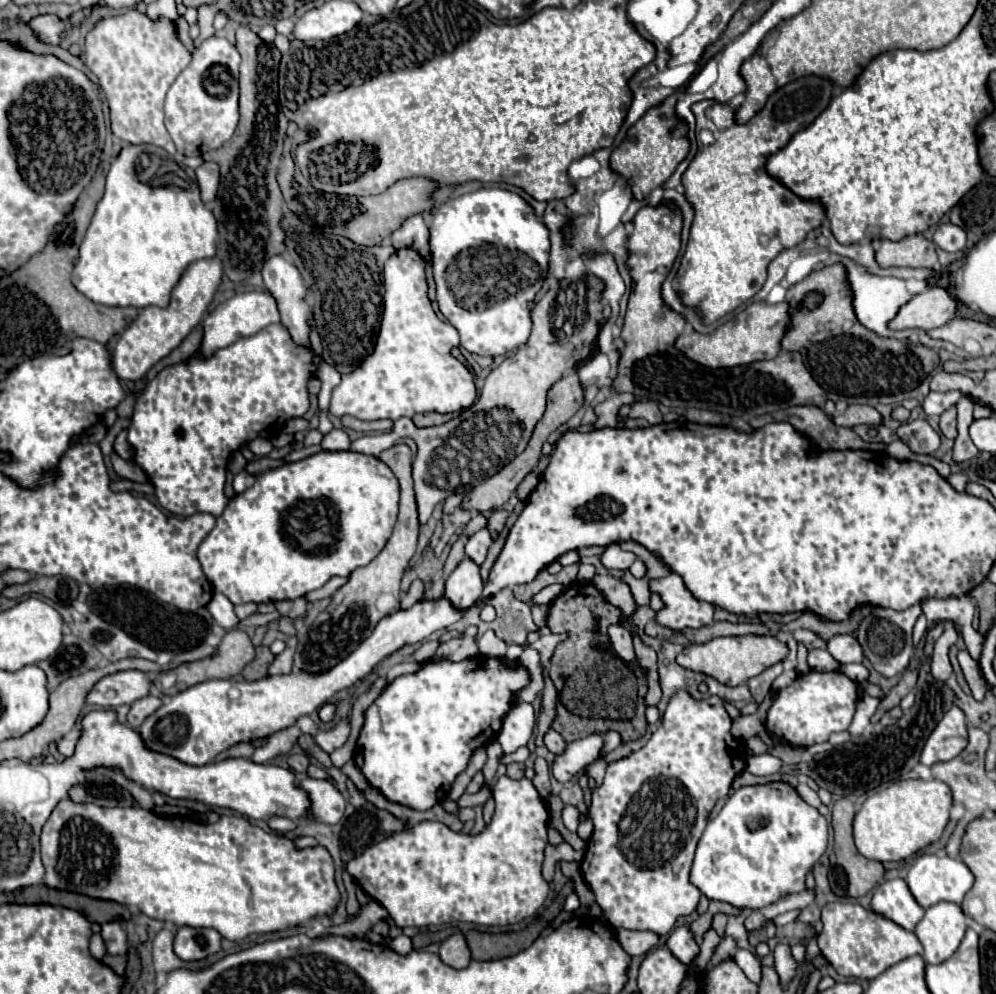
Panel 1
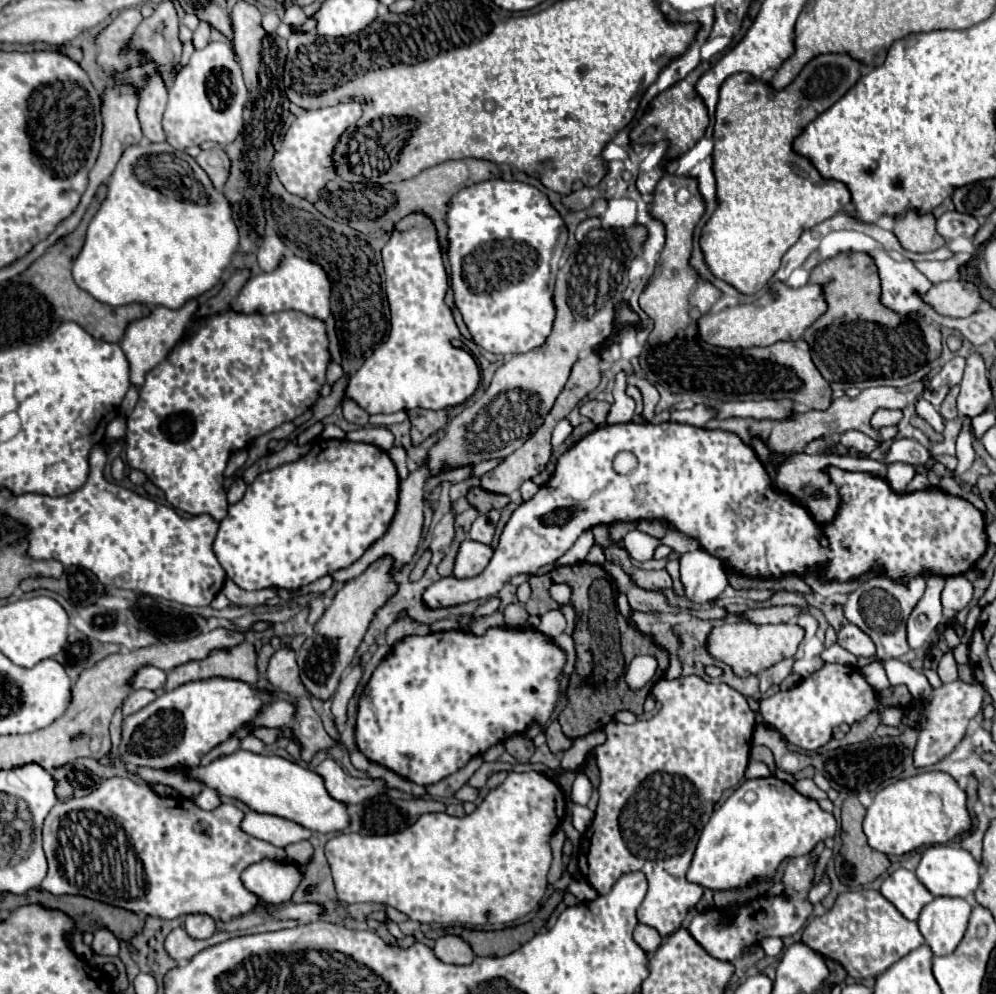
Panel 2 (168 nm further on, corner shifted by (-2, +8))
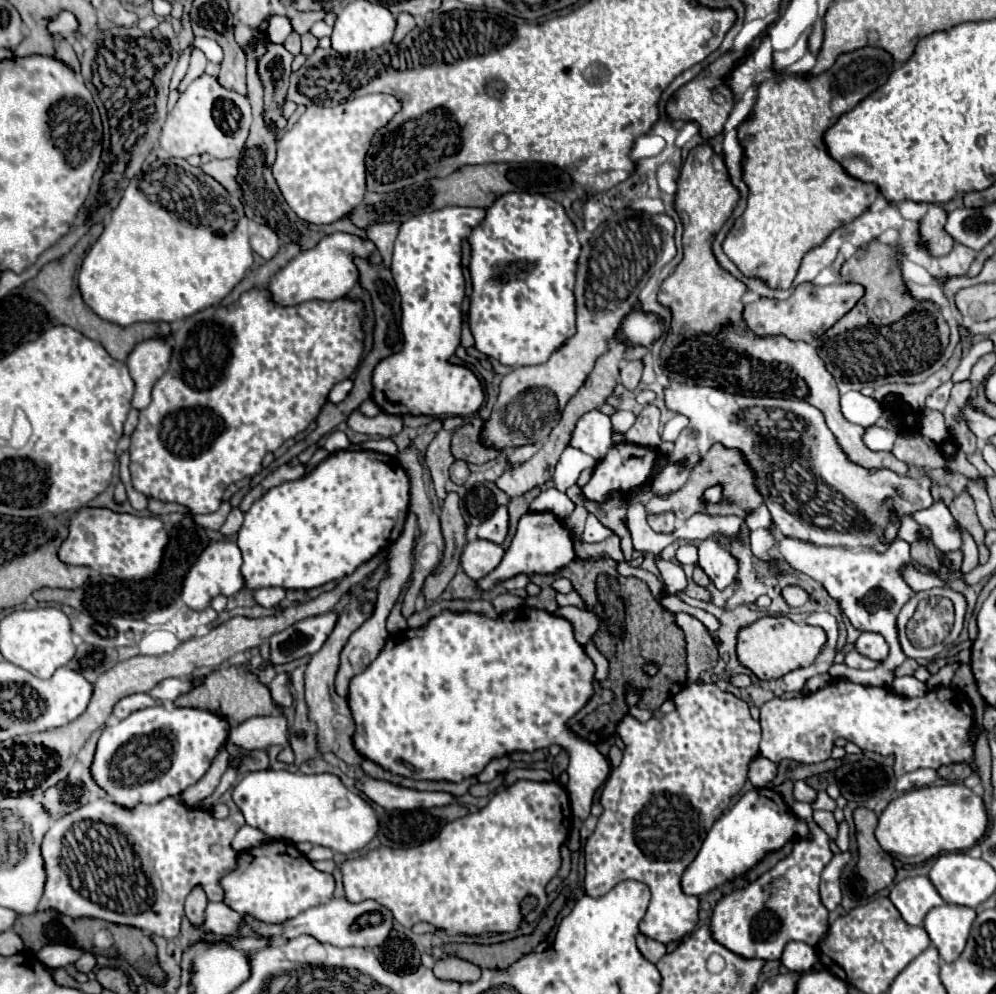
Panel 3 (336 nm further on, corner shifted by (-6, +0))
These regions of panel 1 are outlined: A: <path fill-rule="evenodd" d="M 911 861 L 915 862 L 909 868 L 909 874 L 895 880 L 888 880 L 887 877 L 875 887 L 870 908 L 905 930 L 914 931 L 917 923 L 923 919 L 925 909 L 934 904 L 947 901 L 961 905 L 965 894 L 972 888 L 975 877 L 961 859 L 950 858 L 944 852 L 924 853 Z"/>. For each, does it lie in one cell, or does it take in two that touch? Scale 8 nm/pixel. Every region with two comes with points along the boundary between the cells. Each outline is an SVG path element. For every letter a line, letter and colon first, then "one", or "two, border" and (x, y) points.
A: two, border (904, 876), (910, 893), (924, 909)

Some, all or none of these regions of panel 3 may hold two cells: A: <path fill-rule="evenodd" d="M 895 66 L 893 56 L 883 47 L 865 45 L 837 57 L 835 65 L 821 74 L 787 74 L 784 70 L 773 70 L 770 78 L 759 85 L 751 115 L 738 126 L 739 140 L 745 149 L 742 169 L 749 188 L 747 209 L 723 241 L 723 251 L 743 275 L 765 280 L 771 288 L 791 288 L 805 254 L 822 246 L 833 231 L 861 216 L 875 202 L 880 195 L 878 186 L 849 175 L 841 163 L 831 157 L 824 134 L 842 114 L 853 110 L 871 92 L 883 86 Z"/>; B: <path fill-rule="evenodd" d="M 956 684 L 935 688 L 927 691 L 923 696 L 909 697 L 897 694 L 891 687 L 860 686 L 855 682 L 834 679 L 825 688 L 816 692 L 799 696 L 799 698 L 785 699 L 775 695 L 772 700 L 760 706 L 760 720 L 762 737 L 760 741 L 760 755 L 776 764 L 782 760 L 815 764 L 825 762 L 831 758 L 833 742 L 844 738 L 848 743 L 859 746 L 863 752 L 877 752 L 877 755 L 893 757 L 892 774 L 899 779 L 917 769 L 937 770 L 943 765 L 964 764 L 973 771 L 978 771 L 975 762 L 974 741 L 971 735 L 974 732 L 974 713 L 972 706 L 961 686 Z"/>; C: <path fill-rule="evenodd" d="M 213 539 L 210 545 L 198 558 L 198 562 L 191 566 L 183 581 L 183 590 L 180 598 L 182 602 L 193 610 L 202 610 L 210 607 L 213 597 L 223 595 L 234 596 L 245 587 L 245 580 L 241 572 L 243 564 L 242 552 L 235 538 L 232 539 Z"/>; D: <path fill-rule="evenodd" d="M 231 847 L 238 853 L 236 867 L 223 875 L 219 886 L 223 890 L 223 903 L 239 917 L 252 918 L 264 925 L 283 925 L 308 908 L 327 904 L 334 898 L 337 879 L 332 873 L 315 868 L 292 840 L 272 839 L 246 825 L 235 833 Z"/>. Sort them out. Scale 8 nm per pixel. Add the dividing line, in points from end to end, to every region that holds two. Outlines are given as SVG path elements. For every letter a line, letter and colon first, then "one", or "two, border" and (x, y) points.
A: one
B: one
C: one
D: two, border (272, 839), (252, 845), (238, 853)

